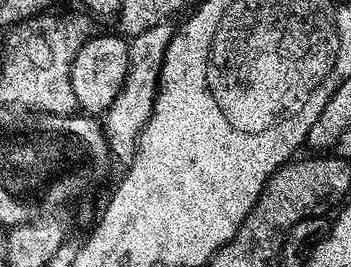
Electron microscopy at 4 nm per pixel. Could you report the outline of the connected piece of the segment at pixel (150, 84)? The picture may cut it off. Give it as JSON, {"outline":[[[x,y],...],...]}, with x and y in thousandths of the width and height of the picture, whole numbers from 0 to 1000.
{"outline":[[[490,79],[456,82],[442,90],[442,105],[419,105],[419,120],[376,131],[368,157],[368,251],[350,330],[293,419],[293,483],[299,524],[311,536],[311,573],[325,596],[348,592],[348,610],[362,614],[379,596],[379,573],[390,566],[390,506],[407,494],[436,416],[447,303],[459,292],[476,165],[487,165],[496,109]]]}

